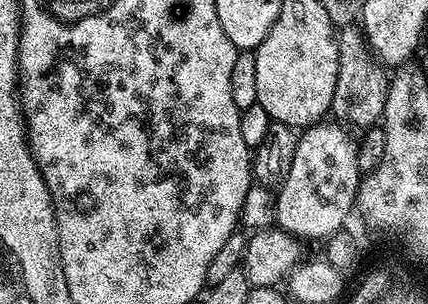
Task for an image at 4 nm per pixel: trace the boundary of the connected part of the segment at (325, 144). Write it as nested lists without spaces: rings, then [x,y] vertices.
[[[323,121],[299,134],[292,169],[288,169],[288,177],[276,191],[274,217],[279,228],[304,241],[326,241],[347,226],[346,218],[356,207],[360,182],[358,144],[349,133],[341,122]]]

